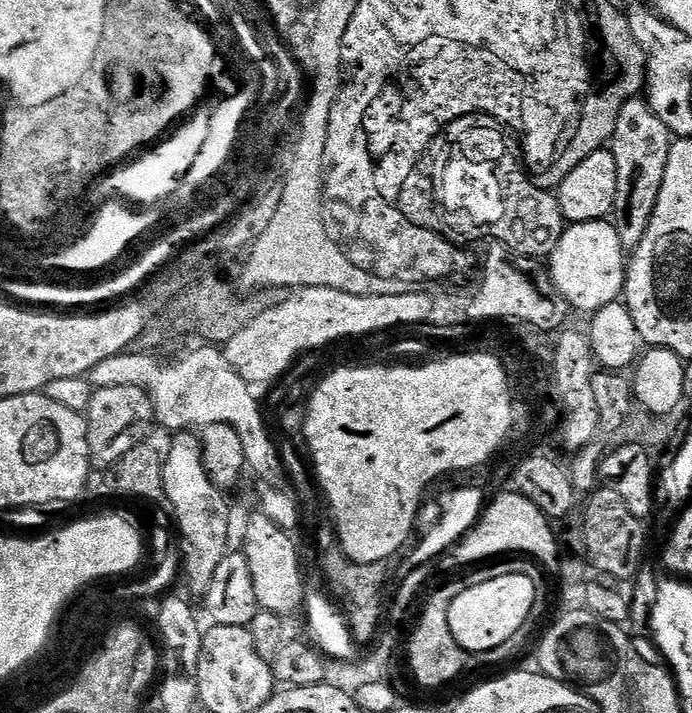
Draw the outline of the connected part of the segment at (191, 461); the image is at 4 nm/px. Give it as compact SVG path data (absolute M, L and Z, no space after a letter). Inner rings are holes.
M185 430L171 441L164 467L164 496L176 511L176 524L180 527L178 536L186 545L183 549L183 575L188 575L188 584L194 591L207 593L214 570L218 570L218 562L229 554L227 516L230 500L224 497L227 495L208 476L203 462L201 437L191 431Z

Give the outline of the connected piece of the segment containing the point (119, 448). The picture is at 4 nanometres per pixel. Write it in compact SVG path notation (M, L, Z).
M106 386L93 391L86 419L93 469L112 470L122 454L149 439L151 432L148 431L156 424L156 407L148 393L138 386Z

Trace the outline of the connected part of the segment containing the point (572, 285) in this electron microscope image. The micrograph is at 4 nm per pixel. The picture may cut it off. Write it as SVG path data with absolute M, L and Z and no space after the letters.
M607 219L565 227L558 246L550 257L550 275L554 286L573 309L585 314L615 304L623 297L626 275L626 249L618 238L615 223Z

